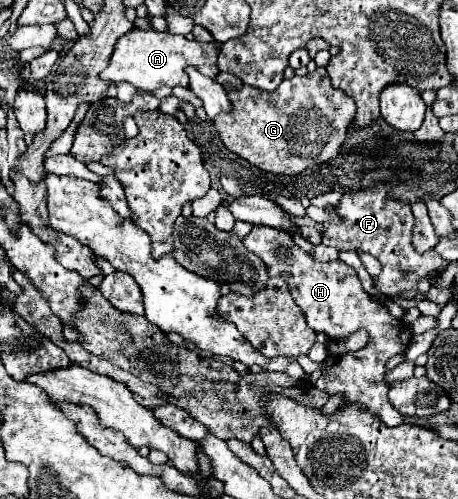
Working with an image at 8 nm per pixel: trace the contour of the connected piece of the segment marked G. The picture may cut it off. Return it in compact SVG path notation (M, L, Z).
M323 67L315 69L313 73L307 73L305 77L295 75L291 79L283 79L283 83L275 91L261 91L249 85L243 85L241 89L235 89L233 85L223 87L229 95L233 109L231 113L219 113L213 119L221 141L235 155L273 175L299 175L309 167L335 159L341 145L345 143L347 127L355 117L355 103L345 93L331 87L331 79Z

